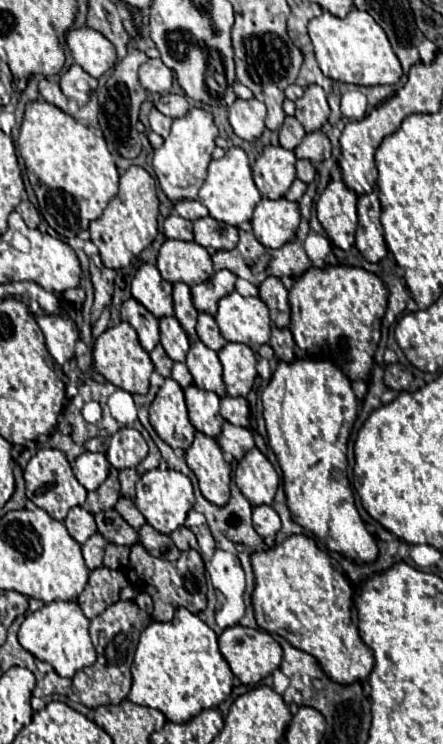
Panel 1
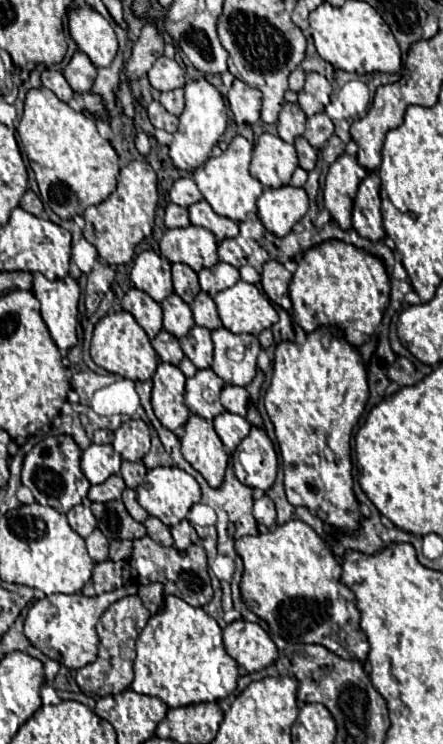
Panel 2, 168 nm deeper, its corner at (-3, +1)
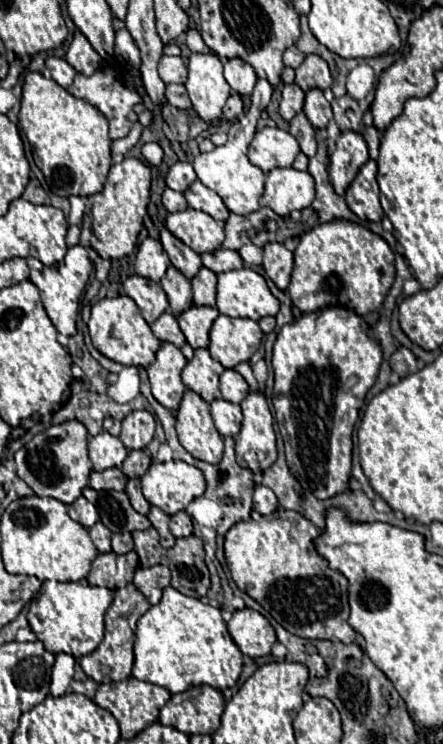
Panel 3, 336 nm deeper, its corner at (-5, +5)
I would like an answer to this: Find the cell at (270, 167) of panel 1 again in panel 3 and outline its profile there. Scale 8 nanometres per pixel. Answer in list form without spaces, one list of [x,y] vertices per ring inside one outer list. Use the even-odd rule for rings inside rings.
[[[263,127],[249,145],[249,161],[269,173],[275,167],[291,167],[299,151],[299,143],[289,131]]]

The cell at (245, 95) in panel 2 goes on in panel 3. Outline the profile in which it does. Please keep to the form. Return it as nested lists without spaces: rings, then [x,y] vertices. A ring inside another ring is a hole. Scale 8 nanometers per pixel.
[[[235,57],[235,59],[227,59],[225,63],[225,79],[231,85],[231,89],[237,91],[239,95],[251,95],[257,83],[257,73],[247,61]]]

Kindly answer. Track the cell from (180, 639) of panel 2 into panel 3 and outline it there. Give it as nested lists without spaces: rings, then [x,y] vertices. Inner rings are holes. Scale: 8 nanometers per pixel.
[[[165,587],[161,601],[153,605],[145,615],[139,617],[135,635],[137,639],[135,639],[133,677],[147,681],[147,683],[161,685],[169,689],[171,693],[183,693],[195,685],[211,685],[223,691],[227,687],[233,687],[241,675],[243,655],[227,631],[227,623],[221,617],[221,609],[211,607],[209,603],[203,603],[197,597],[181,595],[173,587]]]

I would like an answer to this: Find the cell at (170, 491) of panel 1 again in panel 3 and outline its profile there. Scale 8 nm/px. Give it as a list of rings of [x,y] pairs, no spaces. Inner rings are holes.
[[[185,461],[153,463],[141,477],[141,485],[151,505],[175,515],[205,493],[205,475]]]

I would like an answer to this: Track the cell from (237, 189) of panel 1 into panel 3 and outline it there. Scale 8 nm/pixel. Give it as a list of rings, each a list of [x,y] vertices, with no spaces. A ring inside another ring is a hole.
[[[259,77],[253,93],[251,93],[251,107],[245,113],[245,119],[239,119],[229,127],[227,143],[221,145],[221,147],[215,147],[209,153],[197,155],[195,161],[193,161],[193,169],[199,177],[199,181],[203,185],[207,185],[209,189],[213,189],[223,199],[227,209],[231,213],[237,213],[237,215],[249,215],[249,213],[253,213],[261,207],[259,201],[261,201],[261,195],[263,195],[265,173],[247,159],[247,149],[249,149],[249,143],[255,135],[257,119],[259,119],[261,111],[267,107],[267,103],[271,101],[271,93],[273,93],[273,85],[267,79]]]

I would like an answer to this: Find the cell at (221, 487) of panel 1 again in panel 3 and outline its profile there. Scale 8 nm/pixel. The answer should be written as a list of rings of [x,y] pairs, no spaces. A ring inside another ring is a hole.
[[[187,389],[179,409],[177,409],[177,423],[175,423],[179,443],[197,459],[207,463],[219,463],[223,457],[223,437],[213,425],[209,403],[197,395],[195,391]]]

